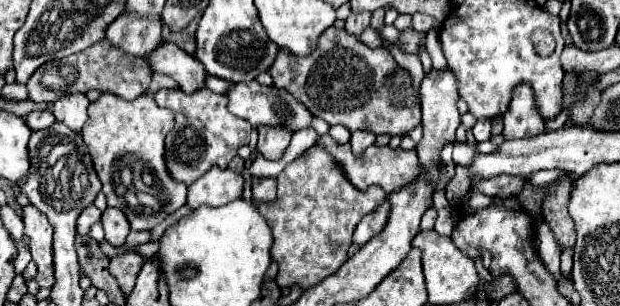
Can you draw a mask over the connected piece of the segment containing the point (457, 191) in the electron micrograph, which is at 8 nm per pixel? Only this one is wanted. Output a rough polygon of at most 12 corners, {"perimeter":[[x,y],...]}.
{"perimeter":[[455,164],[446,198],[459,207],[471,186],[468,166]]}

